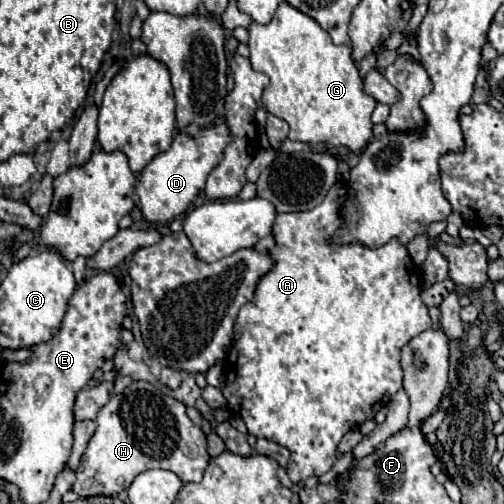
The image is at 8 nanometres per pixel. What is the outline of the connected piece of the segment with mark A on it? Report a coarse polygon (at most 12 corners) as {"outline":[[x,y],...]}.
{"outline":[[348,183],[272,227],[228,407],[324,475],[430,329],[398,239],[336,243]]}

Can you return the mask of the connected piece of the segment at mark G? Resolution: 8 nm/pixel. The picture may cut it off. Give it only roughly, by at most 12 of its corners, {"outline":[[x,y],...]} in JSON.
{"outline":[[280,3],[250,63],[290,139],[362,153],[376,101],[350,45]]}

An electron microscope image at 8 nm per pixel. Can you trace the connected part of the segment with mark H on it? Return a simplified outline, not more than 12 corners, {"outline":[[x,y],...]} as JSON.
{"outline":[[146,381],[96,417],[72,491],[118,495],[146,469],[200,481],[186,405]]}

